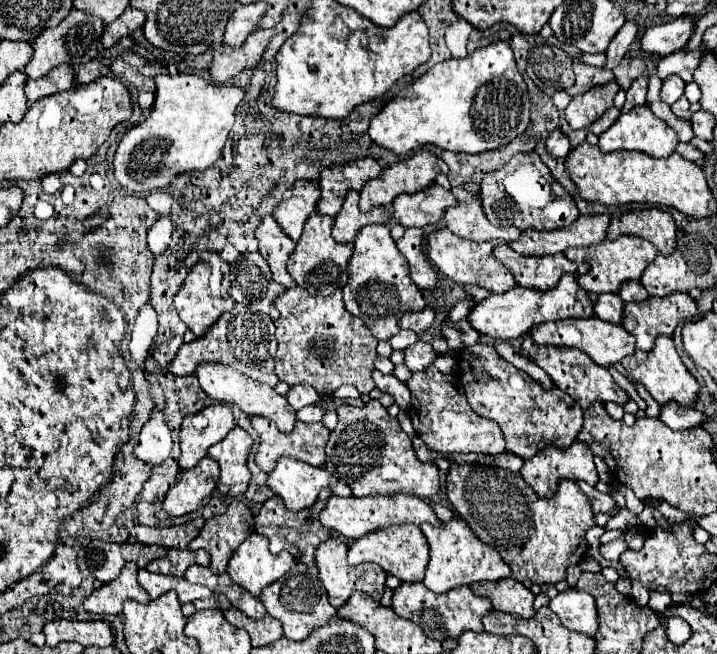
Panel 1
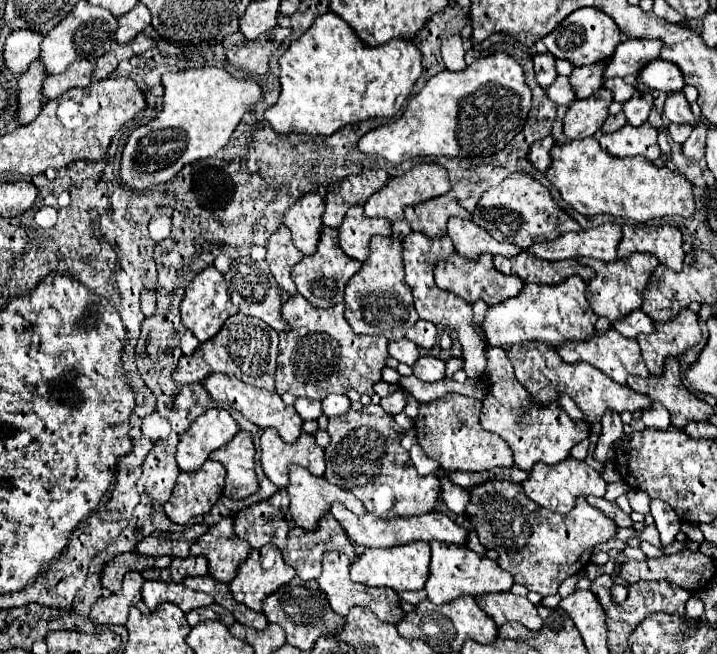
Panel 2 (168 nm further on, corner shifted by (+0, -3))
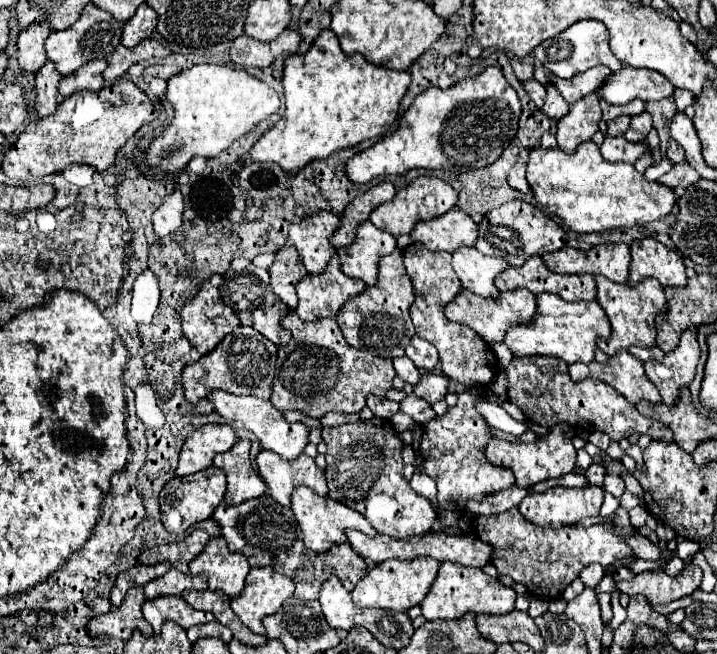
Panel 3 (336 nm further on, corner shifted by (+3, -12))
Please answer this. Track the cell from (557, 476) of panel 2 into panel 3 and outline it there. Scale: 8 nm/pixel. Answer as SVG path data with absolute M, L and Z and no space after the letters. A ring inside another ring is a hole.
M554 486L554 488L548 488L544 494L528 494L518 506L518 510L526 520L542 528L560 528L560 526L572 526L582 518L598 516L602 502L604 502L604 490L598 486L586 486L586 488Z

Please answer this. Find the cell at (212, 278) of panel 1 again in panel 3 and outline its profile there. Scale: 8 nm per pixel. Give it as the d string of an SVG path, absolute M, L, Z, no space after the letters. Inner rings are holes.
M204 282L200 292L182 308L182 332L200 354L208 354L210 350L214 350L224 340L224 336L230 334L238 324L240 322L236 312L220 300L218 288L214 288L210 282Z

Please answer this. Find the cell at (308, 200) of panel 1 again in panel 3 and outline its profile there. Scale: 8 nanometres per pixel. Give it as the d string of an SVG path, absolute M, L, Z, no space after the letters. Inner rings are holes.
M332 212L306 216L290 226L290 240L302 256L308 274L322 274L326 270L330 258L336 254L336 248L330 244L330 236L338 226L340 218Z

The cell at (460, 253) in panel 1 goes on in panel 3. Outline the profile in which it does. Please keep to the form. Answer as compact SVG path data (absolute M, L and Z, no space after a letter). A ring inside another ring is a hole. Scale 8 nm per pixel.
M518 288L518 292L504 292L502 300L498 304L494 304L492 300L482 300L480 296L474 296L472 292L464 290L462 296L458 296L458 300L452 300L446 306L446 318L448 320L472 328L488 344L502 342L504 336L506 336L506 332L512 326L530 324L534 320L534 316L536 316L536 296L530 294L530 292L526 292L526 288Z

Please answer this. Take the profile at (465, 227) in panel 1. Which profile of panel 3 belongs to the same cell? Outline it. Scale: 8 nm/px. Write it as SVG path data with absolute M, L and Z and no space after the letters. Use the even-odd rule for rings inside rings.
M458 248L458 252L452 254L452 266L466 290L490 300L500 298L494 278L508 268L506 260L482 256L476 248Z

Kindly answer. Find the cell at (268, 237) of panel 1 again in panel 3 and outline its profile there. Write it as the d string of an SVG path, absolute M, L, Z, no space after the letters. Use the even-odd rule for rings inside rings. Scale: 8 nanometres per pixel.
M284 246L274 254L274 264L270 266L270 286L276 296L288 306L296 308L296 284L308 274L302 258L294 246Z

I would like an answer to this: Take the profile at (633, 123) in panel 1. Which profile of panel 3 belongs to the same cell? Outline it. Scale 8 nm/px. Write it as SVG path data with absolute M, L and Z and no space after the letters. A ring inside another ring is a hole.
M606 136L604 144L600 146L602 150L602 156L608 160L608 162L628 162L628 164L634 164L646 150L648 150L648 144L630 144L624 136Z

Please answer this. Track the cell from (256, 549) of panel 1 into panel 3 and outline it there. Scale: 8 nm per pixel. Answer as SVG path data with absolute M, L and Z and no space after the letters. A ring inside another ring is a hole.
M252 568L246 578L242 596L232 600L232 610L240 622L256 634L266 636L262 626L264 616L282 610L282 604L292 598L294 582L274 568Z

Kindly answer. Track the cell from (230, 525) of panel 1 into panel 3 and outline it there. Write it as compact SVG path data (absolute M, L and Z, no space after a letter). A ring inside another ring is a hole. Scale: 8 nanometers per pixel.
M218 536L190 562L190 574L208 574L208 588L222 590L228 598L240 596L250 564L242 554L230 554L226 542Z

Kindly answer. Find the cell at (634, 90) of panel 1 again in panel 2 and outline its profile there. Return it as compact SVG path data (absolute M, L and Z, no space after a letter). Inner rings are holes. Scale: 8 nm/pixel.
M635 91L635 95L623 105L623 113L627 117L627 123L641 125L643 121L647 121L651 107L653 107L651 91Z

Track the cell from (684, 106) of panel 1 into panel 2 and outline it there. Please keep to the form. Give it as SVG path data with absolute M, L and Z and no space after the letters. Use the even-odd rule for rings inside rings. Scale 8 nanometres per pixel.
M669 123L669 135L675 143L685 143L685 139L689 137L689 133L693 131L693 127L687 123L687 125L675 125L675 123Z

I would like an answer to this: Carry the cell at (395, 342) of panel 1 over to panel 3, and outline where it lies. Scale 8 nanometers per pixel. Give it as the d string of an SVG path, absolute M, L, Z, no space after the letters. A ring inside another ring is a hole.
M402 356L402 358L396 358L394 360L394 370L396 370L396 376L402 378L404 382L416 386L420 382L420 370L414 366L414 362L410 362L408 356Z

